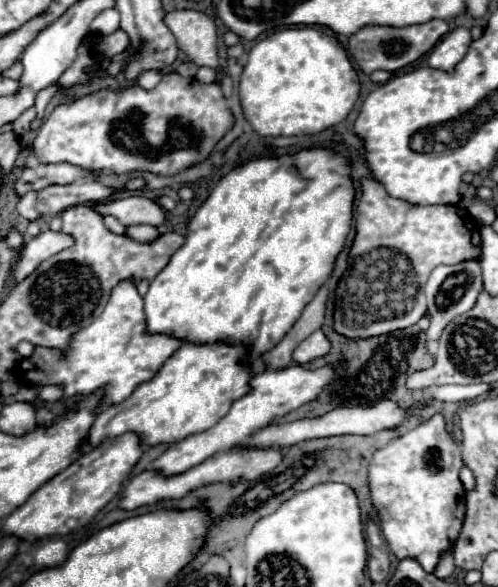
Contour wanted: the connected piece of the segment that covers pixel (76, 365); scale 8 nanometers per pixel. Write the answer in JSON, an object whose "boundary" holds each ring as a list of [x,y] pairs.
{"boundary":[[[121,281],[111,291],[111,297],[109,297],[105,311],[89,327],[83,327],[77,333],[73,333],[65,351],[35,347],[35,351],[29,357],[19,361],[17,371],[19,371],[19,379],[23,375],[25,383],[29,383],[29,385],[57,385],[57,387],[61,387],[63,389],[61,401],[67,401],[67,397],[89,397],[97,389],[101,389],[103,397],[99,401],[99,409],[103,409],[103,407],[121,403],[123,399],[127,399],[133,393],[133,389],[137,385],[141,385],[143,381],[149,381],[159,371],[159,365],[163,365],[163,361],[167,361],[167,357],[171,357],[171,353],[175,349],[179,349],[179,345],[181,345],[179,339],[173,339],[167,335],[149,335],[145,331],[143,297],[137,293],[133,281]]]}

